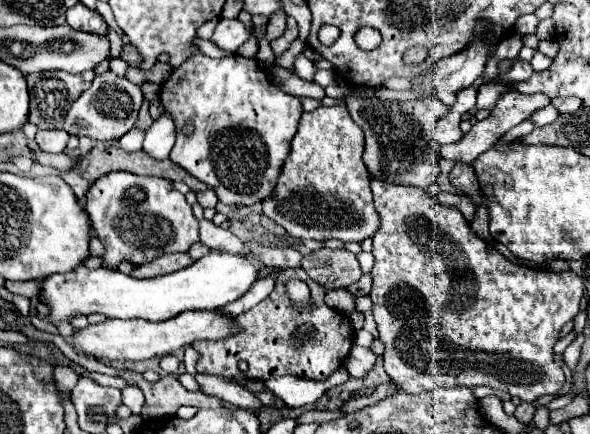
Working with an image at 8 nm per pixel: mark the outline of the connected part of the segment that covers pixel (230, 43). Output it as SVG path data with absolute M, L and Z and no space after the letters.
M221 18L215 32L213 32L213 42L229 52L235 52L243 42L249 38L249 26L243 24L237 18Z

